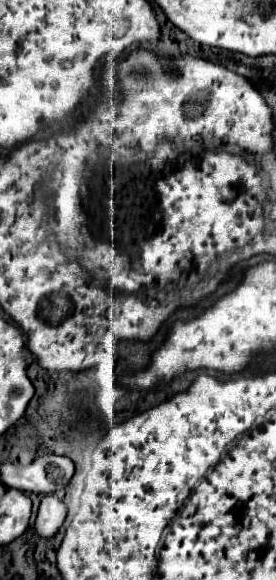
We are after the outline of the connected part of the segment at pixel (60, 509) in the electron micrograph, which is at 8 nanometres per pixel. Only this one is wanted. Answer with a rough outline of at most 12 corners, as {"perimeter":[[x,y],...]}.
{"perimeter":[[56,495],[40,503],[34,531],[42,539],[58,533],[66,505]]}

